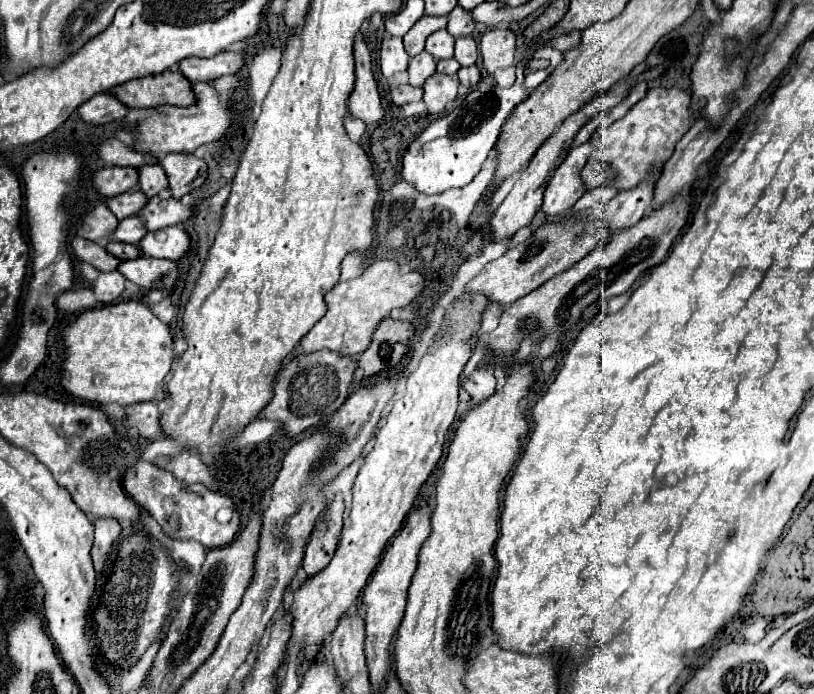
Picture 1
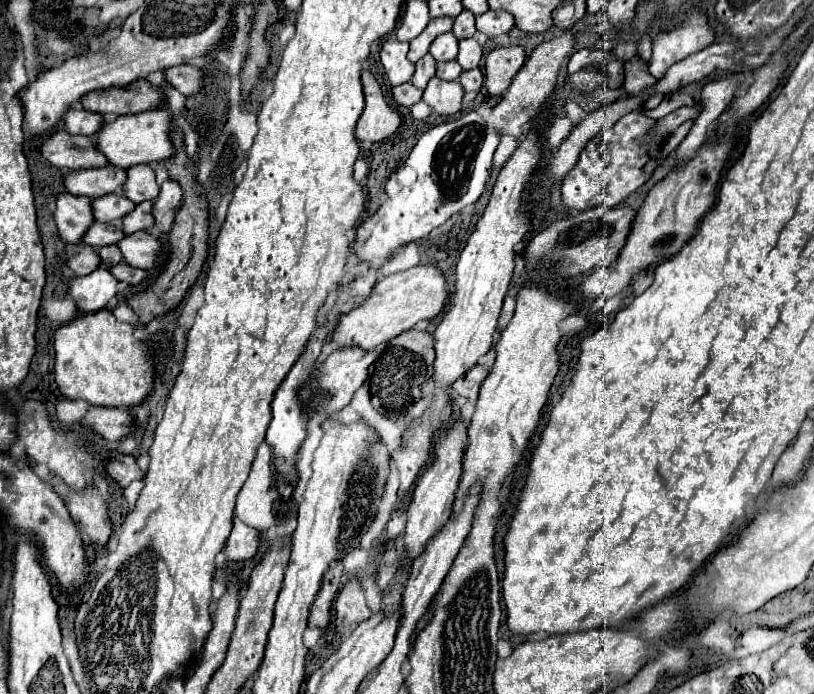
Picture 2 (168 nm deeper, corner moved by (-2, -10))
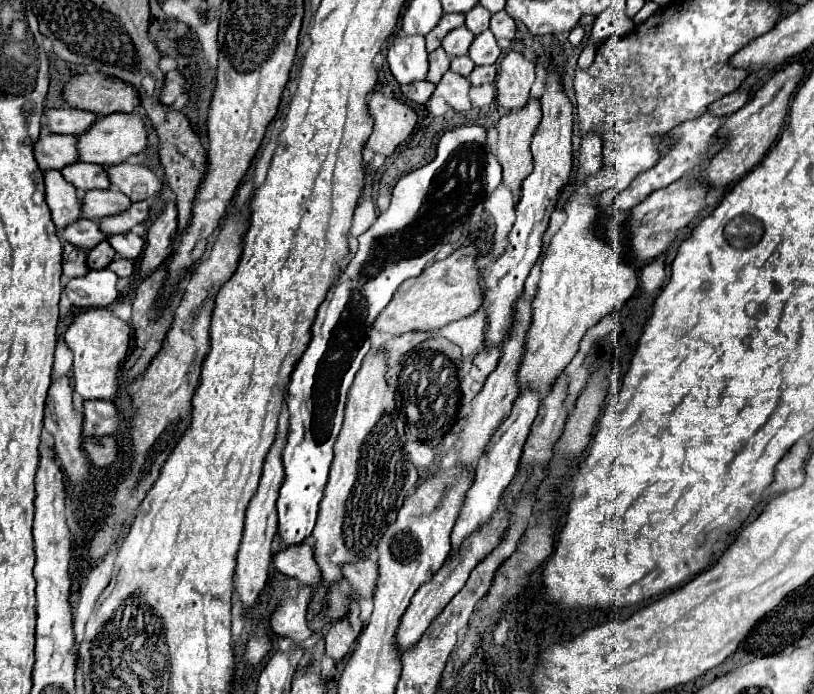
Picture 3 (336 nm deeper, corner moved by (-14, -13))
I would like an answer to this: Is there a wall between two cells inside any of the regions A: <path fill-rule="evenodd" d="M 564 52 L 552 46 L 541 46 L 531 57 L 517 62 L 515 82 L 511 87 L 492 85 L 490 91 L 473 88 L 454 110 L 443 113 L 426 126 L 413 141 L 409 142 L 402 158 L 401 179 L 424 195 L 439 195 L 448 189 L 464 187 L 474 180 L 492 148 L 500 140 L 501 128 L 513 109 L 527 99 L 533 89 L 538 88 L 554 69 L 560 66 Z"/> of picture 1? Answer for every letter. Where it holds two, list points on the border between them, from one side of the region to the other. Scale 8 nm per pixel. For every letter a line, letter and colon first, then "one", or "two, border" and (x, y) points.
A: one

